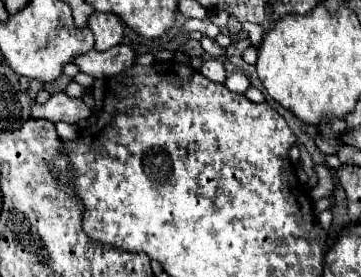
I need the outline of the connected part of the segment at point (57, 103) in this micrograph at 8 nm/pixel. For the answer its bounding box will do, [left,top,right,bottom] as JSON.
[33,93,93,123]

